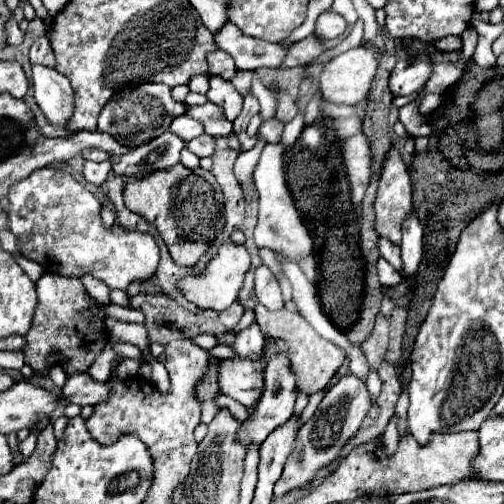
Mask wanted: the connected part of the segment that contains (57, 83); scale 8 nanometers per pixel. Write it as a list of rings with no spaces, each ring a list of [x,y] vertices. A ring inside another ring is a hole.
[[[31,65],[33,69],[33,91],[35,91],[35,99],[37,105],[43,109],[43,113],[47,115],[47,119],[53,125],[67,125],[67,117],[71,115],[71,85],[69,79],[61,73],[57,73],[53,67],[43,67],[43,65]]]

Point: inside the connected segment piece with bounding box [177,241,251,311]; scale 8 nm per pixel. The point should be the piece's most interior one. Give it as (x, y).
(216, 287)

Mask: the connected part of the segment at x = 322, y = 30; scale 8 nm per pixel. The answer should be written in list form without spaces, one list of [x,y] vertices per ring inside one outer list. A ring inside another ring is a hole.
[[[327,9],[323,11],[319,17],[317,17],[317,23],[315,23],[315,31],[313,35],[321,41],[329,41],[329,39],[335,39],[339,37],[347,27],[347,21],[343,15]]]

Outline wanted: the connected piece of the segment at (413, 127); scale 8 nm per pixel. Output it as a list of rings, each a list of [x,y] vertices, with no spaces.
[[[419,99],[401,107],[399,109],[399,121],[405,125],[407,133],[415,137],[429,136],[432,133],[432,128],[429,124],[425,124],[425,119],[419,115],[417,111],[417,105],[419,105]]]

